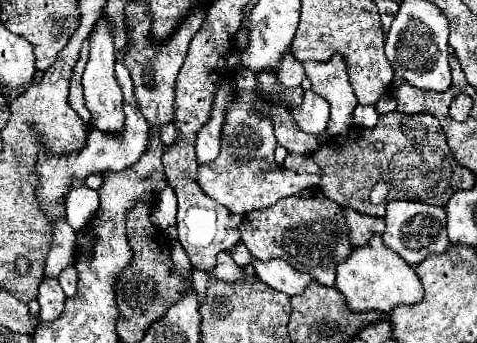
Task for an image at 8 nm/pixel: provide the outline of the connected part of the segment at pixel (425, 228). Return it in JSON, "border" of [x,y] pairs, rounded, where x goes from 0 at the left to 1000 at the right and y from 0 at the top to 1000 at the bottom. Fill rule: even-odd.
{"border":[[[820,586],[811,592],[811,627],[807,638],[807,673],[803,703],[811,720],[820,720],[828,738],[836,738],[857,773],[883,767],[899,738],[933,738],[941,720],[937,673],[933,673],[933,609],[878,592],[878,586]]]}

